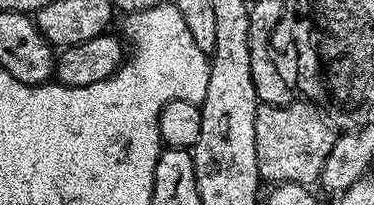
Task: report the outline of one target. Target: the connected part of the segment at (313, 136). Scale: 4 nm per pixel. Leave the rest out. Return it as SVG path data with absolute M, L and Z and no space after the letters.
M307 100L295 101L289 106L257 105L254 140L258 172L265 183L315 183L322 164L326 164L326 156L330 156L330 148L336 143L337 131L332 131L331 124L320 115L323 113Z

